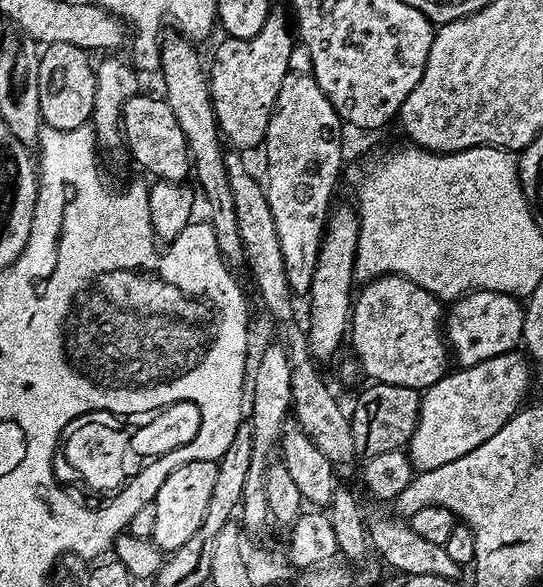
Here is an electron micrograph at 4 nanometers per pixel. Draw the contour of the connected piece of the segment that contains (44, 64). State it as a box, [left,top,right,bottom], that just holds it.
[38,43,96,131]

